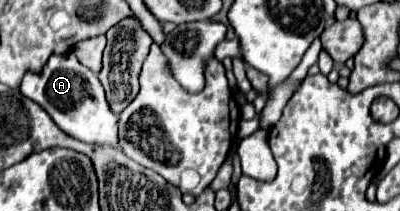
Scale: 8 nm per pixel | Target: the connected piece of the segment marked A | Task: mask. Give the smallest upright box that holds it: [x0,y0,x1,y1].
[20,51,120,149]

